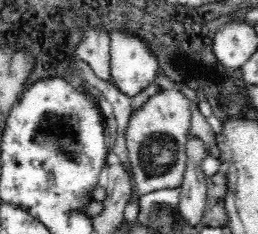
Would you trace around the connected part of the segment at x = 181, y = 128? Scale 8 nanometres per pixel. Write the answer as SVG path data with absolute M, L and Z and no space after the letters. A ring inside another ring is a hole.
M170 88L148 97L133 110L124 130L125 149L134 172L137 194L178 188L183 181L186 166L185 144L191 130L191 112L188 98Z

